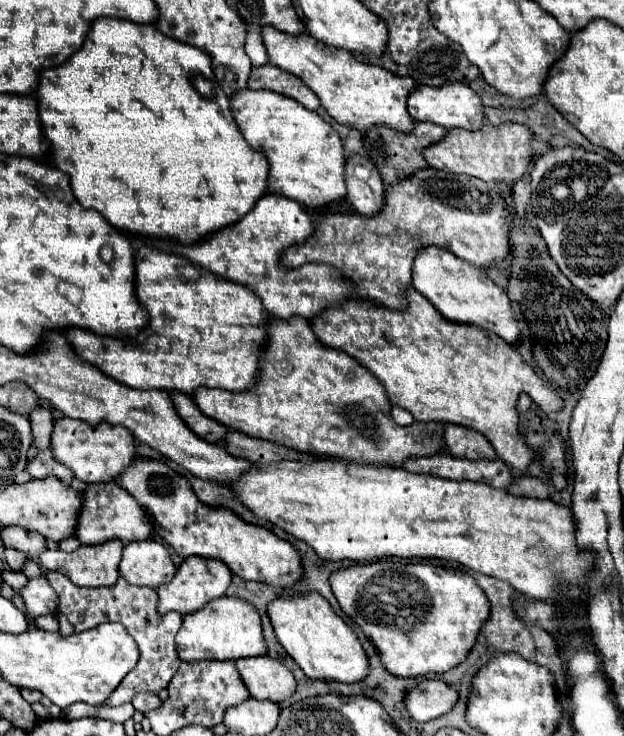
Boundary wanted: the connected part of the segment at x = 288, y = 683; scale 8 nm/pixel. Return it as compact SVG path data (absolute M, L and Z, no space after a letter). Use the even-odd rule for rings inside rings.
M269 656L239 658L235 660L235 666L251 698L281 704L295 692L295 678L279 660Z

